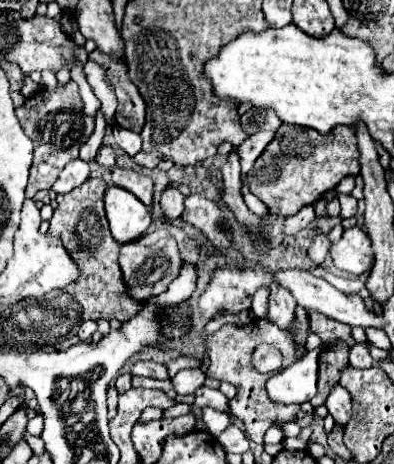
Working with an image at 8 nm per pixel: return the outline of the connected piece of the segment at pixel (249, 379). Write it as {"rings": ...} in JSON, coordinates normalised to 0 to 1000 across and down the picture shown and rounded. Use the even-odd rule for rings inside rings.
{"rings":[[[642,688],[627,705],[571,700],[556,713],[546,713],[541,722],[530,722],[530,731],[520,739],[525,769],[530,769],[525,808],[546,813],[551,821],[576,821],[576,825],[596,830],[602,851],[581,864],[586,894],[596,894],[602,903],[612,903],[622,912],[622,933],[647,955],[668,955],[668,938],[693,916],[693,907],[749,907],[749,894],[759,886],[759,873],[688,869],[678,838],[673,838],[673,821],[683,817],[683,808],[652,804],[637,791],[637,765],[642,765],[647,748],[683,735],[683,713],[688,713],[683,700],[688,700],[688,692],[678,692],[678,688]]]}

